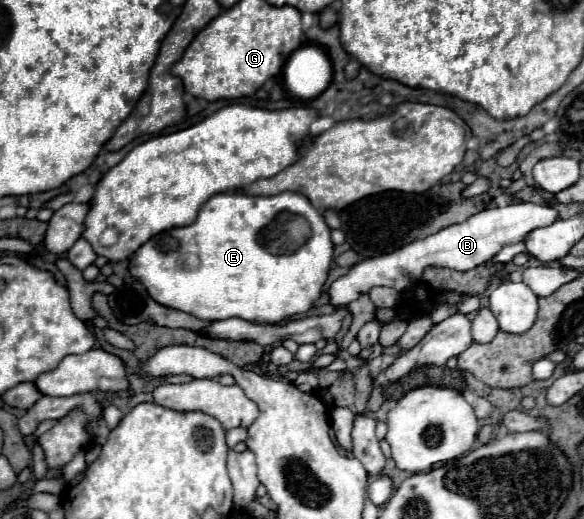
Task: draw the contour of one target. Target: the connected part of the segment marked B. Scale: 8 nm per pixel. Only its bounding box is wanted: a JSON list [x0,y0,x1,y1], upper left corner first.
[329,204,557,308]

